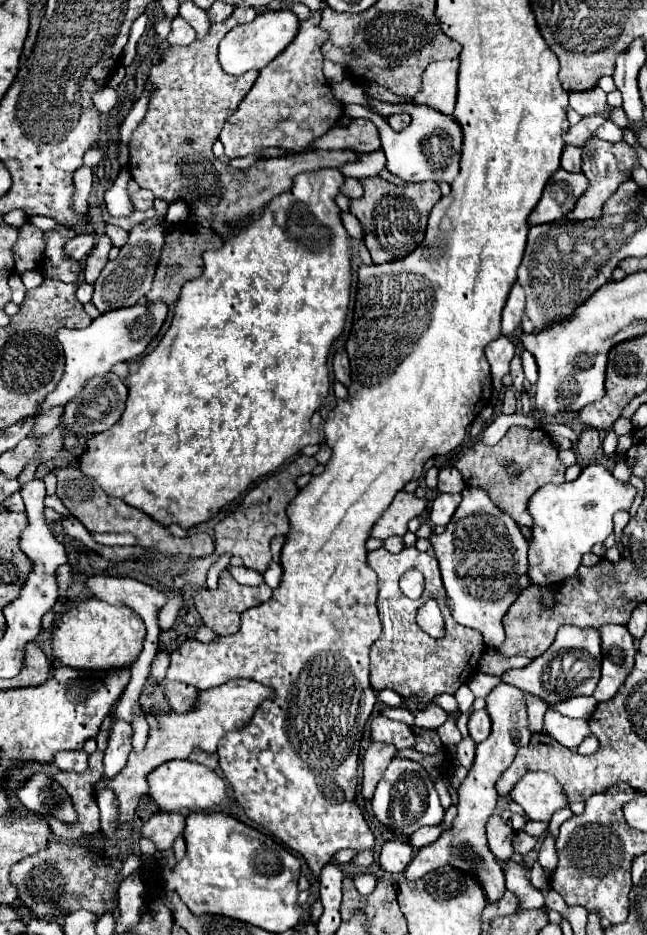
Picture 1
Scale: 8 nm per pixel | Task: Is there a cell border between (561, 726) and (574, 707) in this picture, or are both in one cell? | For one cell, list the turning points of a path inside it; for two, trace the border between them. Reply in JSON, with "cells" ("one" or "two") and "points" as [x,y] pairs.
{"cells":"two","points":[[549,709],[553,711],[558,711],[558,714],[564,715],[565,717],[583,718],[589,720]]}

